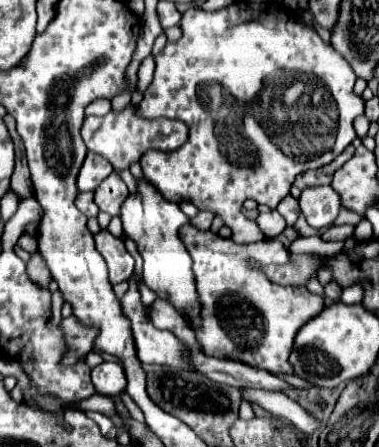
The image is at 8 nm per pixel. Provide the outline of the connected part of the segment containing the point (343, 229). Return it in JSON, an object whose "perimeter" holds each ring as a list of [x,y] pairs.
{"perimeter":[[[329,226],[319,236],[321,240],[345,240],[353,234],[353,226]]]}

